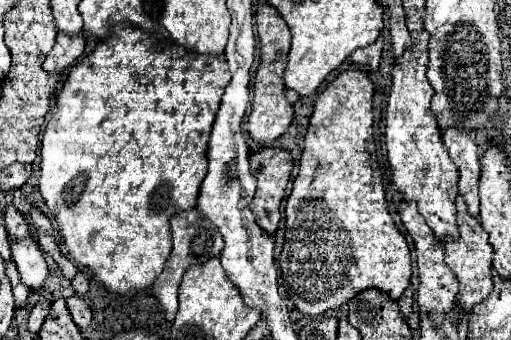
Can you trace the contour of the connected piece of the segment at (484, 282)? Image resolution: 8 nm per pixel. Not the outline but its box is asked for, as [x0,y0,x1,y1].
[446,194,492,310]

